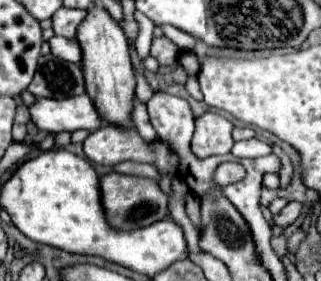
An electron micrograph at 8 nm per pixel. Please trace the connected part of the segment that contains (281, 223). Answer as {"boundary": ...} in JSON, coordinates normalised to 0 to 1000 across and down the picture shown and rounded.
{"boundary":[[[897,719],[897,733],[891,740],[879,740],[872,754],[866,754],[866,769],[847,769],[847,783],[854,783],[854,804],[866,804],[866,811],[879,811],[879,819],[891,819],[922,776],[928,776],[928,762],[935,762],[935,726],[928,719]]]}

